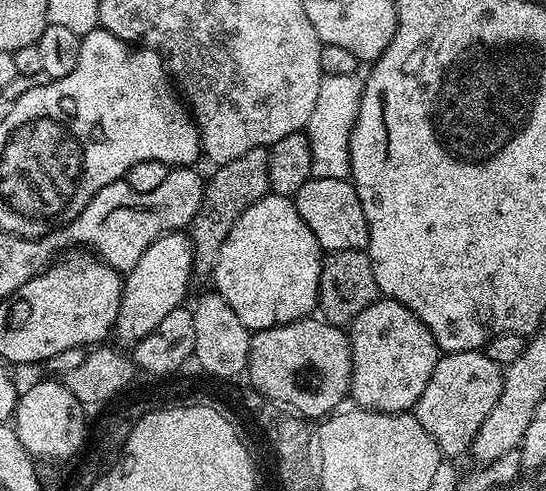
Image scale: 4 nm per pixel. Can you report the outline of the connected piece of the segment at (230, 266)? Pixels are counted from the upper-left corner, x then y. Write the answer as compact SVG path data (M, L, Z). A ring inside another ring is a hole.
M268 193L249 205L249 209L237 217L233 229L229 229L229 237L225 237L221 253L217 253L213 287L221 297L225 297L225 301L229 301L233 313L241 317L252 333L292 323L308 318L319 306L319 282L324 254L317 237L313 237L313 229L301 221L301 213L297 213L294 198Z

